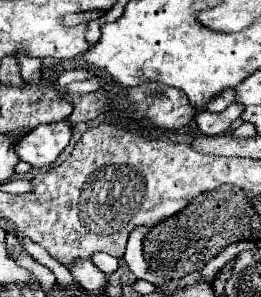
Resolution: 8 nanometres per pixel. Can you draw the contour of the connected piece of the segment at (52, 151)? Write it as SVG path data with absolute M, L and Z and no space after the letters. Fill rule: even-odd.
M53 123L53 127L37 127L37 131L25 135L25 139L17 145L17 155L31 167L51 165L67 147L69 139L71 127L67 123Z

